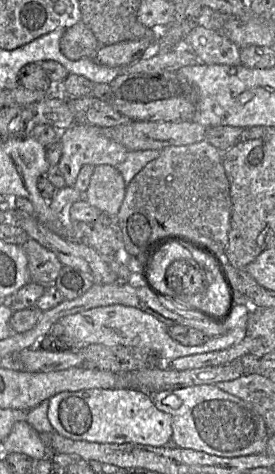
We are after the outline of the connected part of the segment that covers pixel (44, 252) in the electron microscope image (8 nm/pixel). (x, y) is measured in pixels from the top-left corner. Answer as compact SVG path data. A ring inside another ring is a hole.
M31 238L27 239L23 249L28 259L30 282L44 286L54 284L63 266L57 256Z

